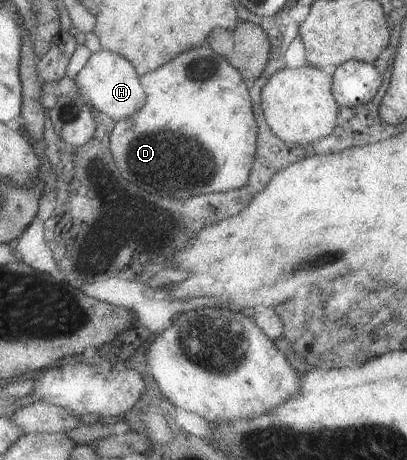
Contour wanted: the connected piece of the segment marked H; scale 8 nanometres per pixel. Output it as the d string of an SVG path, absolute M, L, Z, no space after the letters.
M101 49L90 56L75 78L78 89L92 101L94 109L97 112L110 115L118 122L135 115L148 102L148 95L140 77L140 73L130 59L114 51Z

